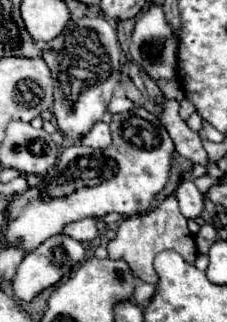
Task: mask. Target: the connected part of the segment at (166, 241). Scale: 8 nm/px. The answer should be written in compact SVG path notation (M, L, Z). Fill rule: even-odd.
M165 198L163 202L159 202L155 208L151 208L145 214L139 216L129 216L125 218L113 240L109 240L107 244L109 250L109 258L123 258L129 262L131 270L137 274L137 278L141 278L143 282L155 284L157 282L157 274L153 270L153 258L163 252L163 250L175 250L177 254L183 256L185 262L193 264L197 258L197 248L195 248L195 240L191 236L191 232L187 230L187 220L181 216L181 210L177 206L175 198Z

